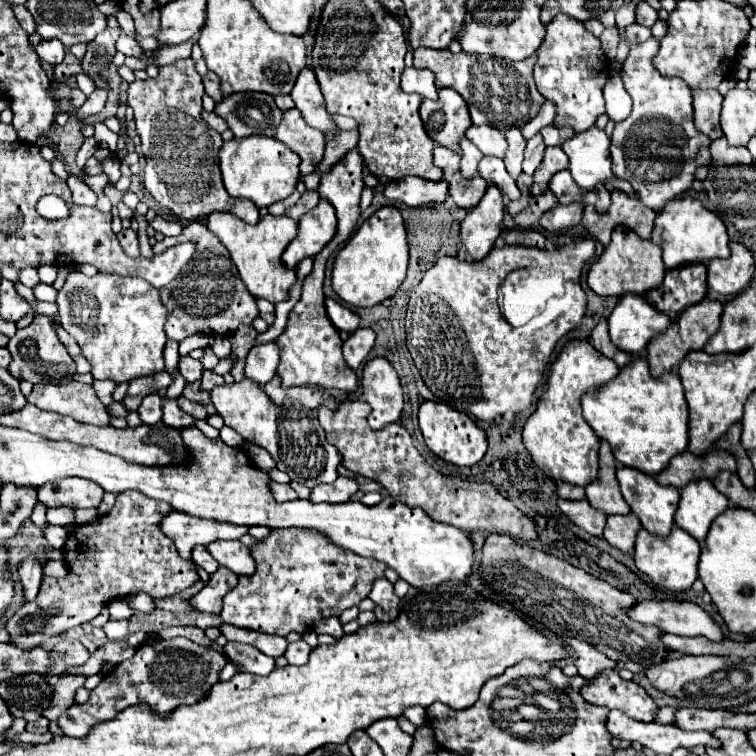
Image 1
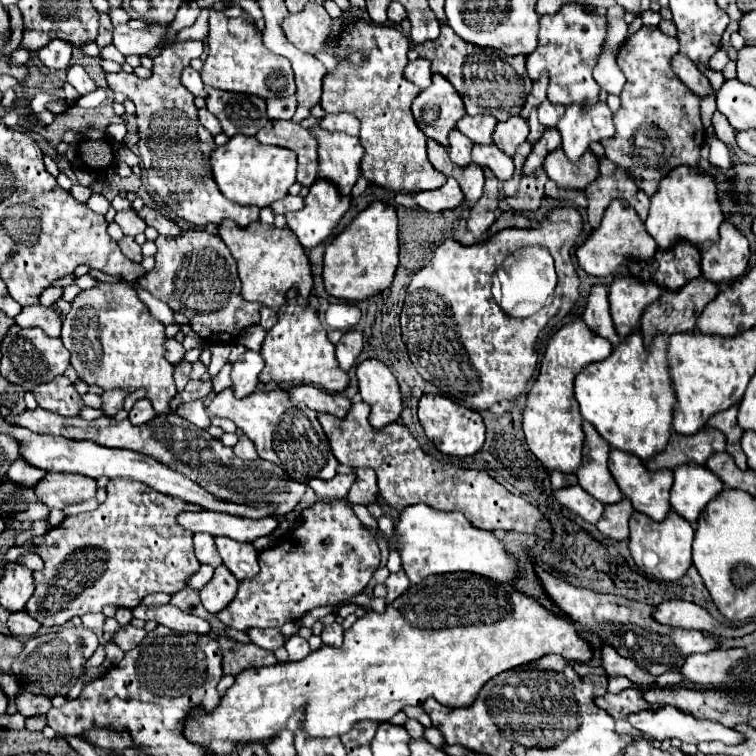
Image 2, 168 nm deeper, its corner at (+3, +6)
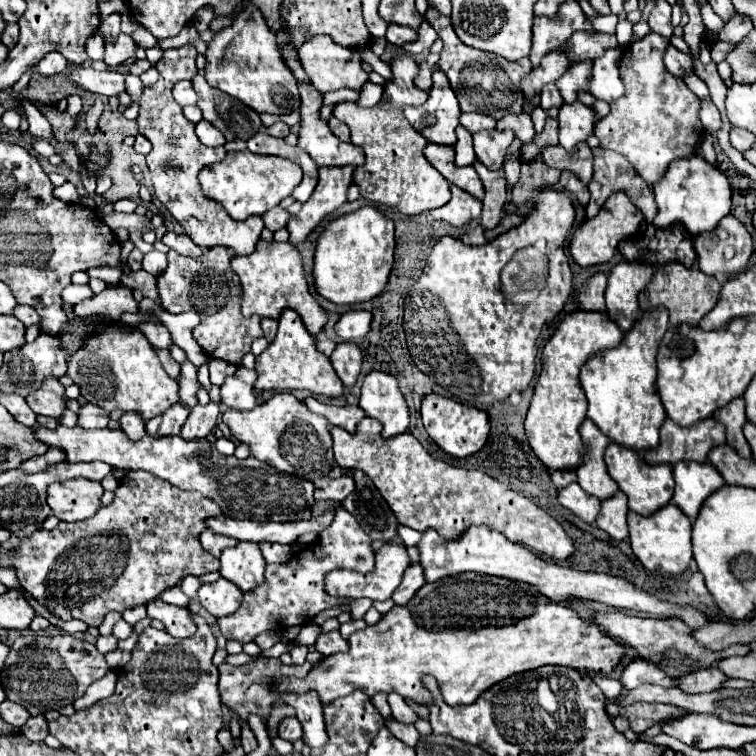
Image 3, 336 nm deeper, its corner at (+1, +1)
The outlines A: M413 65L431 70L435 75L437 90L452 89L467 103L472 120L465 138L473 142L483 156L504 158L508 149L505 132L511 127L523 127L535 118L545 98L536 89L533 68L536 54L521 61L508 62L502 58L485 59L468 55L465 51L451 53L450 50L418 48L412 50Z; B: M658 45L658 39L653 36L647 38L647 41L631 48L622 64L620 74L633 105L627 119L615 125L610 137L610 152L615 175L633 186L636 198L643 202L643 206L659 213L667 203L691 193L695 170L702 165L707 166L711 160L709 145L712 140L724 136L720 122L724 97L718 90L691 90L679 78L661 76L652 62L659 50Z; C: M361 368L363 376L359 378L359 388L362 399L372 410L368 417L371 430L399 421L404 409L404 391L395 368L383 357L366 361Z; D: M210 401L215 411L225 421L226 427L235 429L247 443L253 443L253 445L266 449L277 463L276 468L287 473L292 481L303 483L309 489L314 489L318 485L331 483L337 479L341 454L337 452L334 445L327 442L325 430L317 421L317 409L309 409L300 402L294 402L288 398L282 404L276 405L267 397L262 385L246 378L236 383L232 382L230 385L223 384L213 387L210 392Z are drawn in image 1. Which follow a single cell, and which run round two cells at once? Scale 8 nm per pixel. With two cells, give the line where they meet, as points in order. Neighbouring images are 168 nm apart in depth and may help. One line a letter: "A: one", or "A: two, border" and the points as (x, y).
A: two, border (472, 124), (490, 124), (504, 132)
B: two, border (692, 90), (691, 104), (694, 127), (711, 140)
C: one
D: one

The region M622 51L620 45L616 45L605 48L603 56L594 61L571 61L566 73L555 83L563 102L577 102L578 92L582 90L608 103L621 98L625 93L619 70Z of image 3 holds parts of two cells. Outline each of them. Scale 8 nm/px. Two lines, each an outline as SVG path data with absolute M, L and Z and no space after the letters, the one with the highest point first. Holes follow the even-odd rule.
M620 45L605 48L603 56L593 61L589 92L596 99L609 103L625 93L625 82L619 70L622 51Z
M593 60L571 61L566 73L558 78L555 86L558 87L564 103L578 101L578 92L589 92Z

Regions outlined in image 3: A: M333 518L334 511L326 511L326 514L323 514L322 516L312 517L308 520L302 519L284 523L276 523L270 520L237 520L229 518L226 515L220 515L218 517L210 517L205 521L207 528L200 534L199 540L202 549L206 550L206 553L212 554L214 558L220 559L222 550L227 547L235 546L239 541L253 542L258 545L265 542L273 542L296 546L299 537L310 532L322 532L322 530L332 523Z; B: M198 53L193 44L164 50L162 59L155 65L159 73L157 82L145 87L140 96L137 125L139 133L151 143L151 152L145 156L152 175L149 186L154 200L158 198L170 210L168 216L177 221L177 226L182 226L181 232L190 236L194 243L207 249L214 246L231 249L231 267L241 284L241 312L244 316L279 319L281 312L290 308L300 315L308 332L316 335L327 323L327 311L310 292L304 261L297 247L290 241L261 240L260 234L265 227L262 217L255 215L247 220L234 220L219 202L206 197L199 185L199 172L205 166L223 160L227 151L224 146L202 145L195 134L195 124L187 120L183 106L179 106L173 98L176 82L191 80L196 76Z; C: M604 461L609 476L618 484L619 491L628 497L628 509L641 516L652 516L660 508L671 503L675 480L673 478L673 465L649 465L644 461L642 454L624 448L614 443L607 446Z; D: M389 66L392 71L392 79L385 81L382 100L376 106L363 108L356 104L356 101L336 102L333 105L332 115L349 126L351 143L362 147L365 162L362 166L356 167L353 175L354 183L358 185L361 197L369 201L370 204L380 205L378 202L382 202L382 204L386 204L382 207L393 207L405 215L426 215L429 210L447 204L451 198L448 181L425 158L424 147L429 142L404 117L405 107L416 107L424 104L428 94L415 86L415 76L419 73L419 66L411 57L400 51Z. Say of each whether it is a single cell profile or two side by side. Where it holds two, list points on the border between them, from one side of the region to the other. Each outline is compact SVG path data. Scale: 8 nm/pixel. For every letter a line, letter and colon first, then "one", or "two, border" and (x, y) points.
A: two, border (207, 528), (226, 536), (231, 536), (238, 541)
B: two, border (259, 238), (249, 254), (232, 254)
C: one
D: one

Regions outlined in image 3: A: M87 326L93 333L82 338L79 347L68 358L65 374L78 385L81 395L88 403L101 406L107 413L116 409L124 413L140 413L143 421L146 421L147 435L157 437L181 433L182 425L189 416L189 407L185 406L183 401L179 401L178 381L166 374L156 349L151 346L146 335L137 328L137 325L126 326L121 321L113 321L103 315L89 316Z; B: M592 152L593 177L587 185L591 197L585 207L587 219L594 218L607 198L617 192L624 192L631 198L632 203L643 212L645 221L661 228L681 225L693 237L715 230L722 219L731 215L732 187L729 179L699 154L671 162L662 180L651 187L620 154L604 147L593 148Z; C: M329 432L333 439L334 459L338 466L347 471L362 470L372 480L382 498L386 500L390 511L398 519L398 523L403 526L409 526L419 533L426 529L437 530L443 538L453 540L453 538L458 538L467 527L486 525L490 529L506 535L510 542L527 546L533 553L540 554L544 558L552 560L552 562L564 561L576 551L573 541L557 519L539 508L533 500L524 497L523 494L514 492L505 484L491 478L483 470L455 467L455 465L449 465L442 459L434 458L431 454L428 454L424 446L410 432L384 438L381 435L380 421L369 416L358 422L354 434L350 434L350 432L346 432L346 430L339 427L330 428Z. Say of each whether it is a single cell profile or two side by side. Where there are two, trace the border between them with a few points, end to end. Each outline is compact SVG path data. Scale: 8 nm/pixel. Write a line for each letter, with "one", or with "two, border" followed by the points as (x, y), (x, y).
A: two, border (179, 401), (174, 402), (162, 413), (146, 421)
B: two, border (652, 187), (656, 204), (656, 214), (652, 220), (653, 222)
C: one

